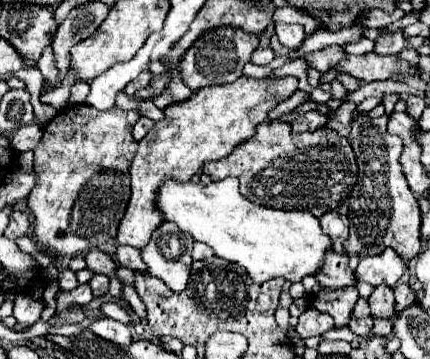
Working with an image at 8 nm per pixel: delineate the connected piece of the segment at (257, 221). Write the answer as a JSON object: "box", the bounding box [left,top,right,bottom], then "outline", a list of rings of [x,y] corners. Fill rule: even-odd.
{"box":[157,178,331,284],"outline":[[[237,178],[211,182],[209,186],[203,186],[201,182],[179,184],[171,180],[171,182],[165,182],[165,186],[161,186],[159,190],[159,196],[157,196],[159,210],[165,214],[165,220],[175,222],[181,232],[191,234],[197,242],[209,244],[219,258],[245,268],[245,272],[251,276],[253,282],[267,282],[271,278],[283,276],[287,282],[293,284],[293,282],[301,282],[305,276],[317,276],[317,272],[323,268],[325,252],[331,250],[331,238],[321,230],[319,218],[307,212],[285,212],[285,210],[255,206],[253,202],[247,202],[247,198],[239,194],[237,184],[239,184]]]}

